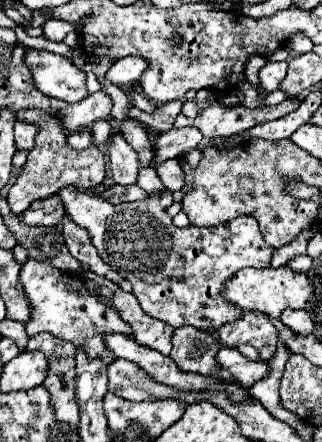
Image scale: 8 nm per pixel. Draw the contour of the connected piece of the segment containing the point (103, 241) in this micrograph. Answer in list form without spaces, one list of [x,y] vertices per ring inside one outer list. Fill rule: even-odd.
[[[63,188],[57,196],[63,200],[71,220],[91,234],[91,242],[95,244],[101,260],[133,284],[133,294],[137,296],[141,308],[149,316],[159,318],[173,328],[189,324],[199,330],[213,330],[231,320],[239,320],[245,310],[235,308],[235,304],[227,304],[227,300],[223,300],[223,284],[227,284],[227,280],[241,268],[267,268],[275,250],[263,240],[259,224],[253,220],[253,216],[239,216],[227,224],[211,228],[199,228],[193,224],[187,228],[177,228],[167,214],[167,208],[173,204],[173,194],[167,188],[163,188],[159,194],[147,196],[145,200],[117,206],[89,190],[81,192],[75,188]]]

